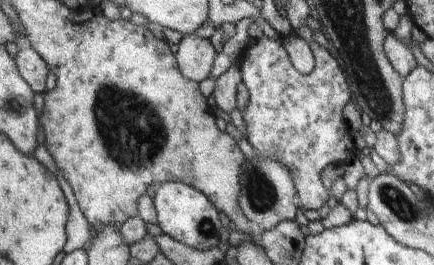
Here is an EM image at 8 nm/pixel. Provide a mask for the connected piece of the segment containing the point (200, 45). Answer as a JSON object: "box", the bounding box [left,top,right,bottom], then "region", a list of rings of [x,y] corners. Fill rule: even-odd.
{"box":[175,34,218,83],"region":[[[196,34],[184,36],[175,55],[182,76],[196,83],[211,77],[218,47],[216,39],[200,38]]]}

